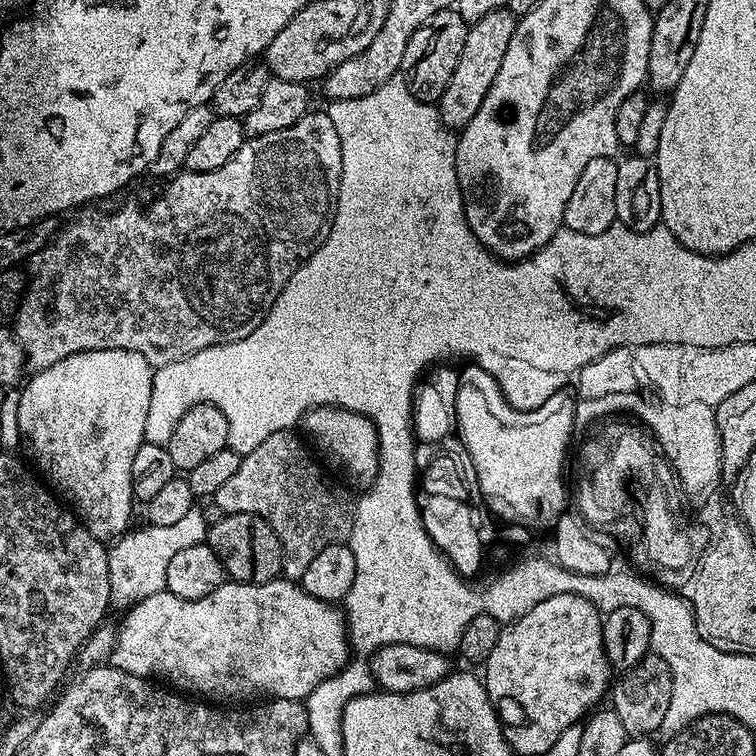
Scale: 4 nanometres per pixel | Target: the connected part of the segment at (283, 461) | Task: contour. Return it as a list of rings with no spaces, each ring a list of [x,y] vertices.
[[[292,430],[275,432],[241,456],[237,472],[217,490],[214,503],[224,514],[245,512],[261,516],[288,546],[301,544],[311,549],[347,541],[354,526],[357,501],[354,496],[352,500],[349,489],[339,479],[324,473],[325,465],[304,449],[296,434]]]

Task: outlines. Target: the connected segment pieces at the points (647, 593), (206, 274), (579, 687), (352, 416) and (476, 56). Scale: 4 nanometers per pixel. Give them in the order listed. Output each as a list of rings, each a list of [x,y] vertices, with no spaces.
[[[636,584],[636,588],[620,588],[620,592],[624,592],[628,607],[640,604],[638,610],[649,620],[651,627],[651,651],[670,666],[672,693],[670,706],[666,706],[666,718],[662,718],[661,737],[673,736],[674,730],[681,729],[668,728],[672,714],[678,714],[680,718],[684,716],[688,724],[688,714],[697,719],[711,712],[724,712],[724,704],[736,706],[736,702],[742,702],[744,680],[748,680],[748,654],[714,650],[714,646],[698,634],[696,620],[690,618],[690,606],[684,608],[687,603],[669,589],[661,588],[658,592],[652,592],[652,588],[644,588],[644,584]]]
[[[310,110],[294,126],[245,139],[244,145],[228,159],[226,166],[218,166],[218,170],[180,170],[180,173],[165,186],[164,193],[149,208],[135,208],[134,205],[128,204],[125,208],[110,213],[108,217],[80,216],[77,220],[70,221],[61,232],[59,229],[44,247],[39,248],[26,261],[26,287],[14,309],[14,337],[20,351],[24,353],[25,365],[29,369],[32,367],[32,370],[39,370],[54,366],[54,362],[65,360],[75,352],[121,348],[134,350],[142,354],[142,358],[146,358],[148,364],[159,366],[180,360],[189,352],[206,350],[210,346],[229,344],[246,338],[246,334],[253,332],[263,322],[264,315],[272,309],[278,294],[282,294],[294,270],[298,270],[298,266],[308,260],[310,254],[314,254],[314,250],[318,250],[320,243],[330,234],[330,226],[336,213],[341,174],[342,146],[338,130],[334,130],[334,122],[330,122],[327,111]]]
[[[564,593],[564,600],[546,598],[546,602],[538,602],[534,610],[522,614],[512,623],[505,623],[494,648],[482,664],[482,681],[493,701],[513,700],[521,704],[537,734],[547,738],[555,738],[570,725],[581,723],[599,705],[596,703],[603,696],[605,699],[614,676],[604,648],[596,648],[596,640],[584,640],[584,636],[596,636],[596,628],[588,628],[588,632],[580,628],[580,640],[576,640],[576,636],[572,636],[572,616],[568,616],[568,624],[564,624],[564,616],[556,620],[556,612],[560,612],[564,604],[568,604],[568,593]]]
[[[325,404],[323,408],[311,408],[306,413],[302,421],[302,428],[312,435],[312,440],[316,443],[317,448],[315,451],[329,465],[332,463],[334,467],[344,471],[343,479],[349,485],[367,486],[371,484],[380,465],[380,443],[376,428],[370,422],[370,418],[345,408],[335,408]]]
[[[510,8],[490,10],[490,14],[478,18],[469,27],[466,46],[462,46],[462,58],[458,58],[458,66],[454,66],[454,74],[450,74],[450,82],[438,101],[440,117],[448,128],[463,130],[478,116],[478,108],[487,100],[490,86],[498,78],[498,70],[504,67],[506,46],[510,46],[510,38],[516,29],[518,16]]]

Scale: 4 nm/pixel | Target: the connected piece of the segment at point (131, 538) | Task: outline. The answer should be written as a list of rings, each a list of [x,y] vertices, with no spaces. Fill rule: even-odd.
[[[174,518],[171,525],[172,528],[176,528],[176,532],[172,532],[172,528],[153,524],[148,524],[152,532],[145,532],[142,526],[137,527],[140,536],[129,530],[108,548],[108,573],[113,605],[118,604],[121,608],[131,606],[147,596],[167,589],[169,575],[179,555],[184,553],[180,546],[184,544],[184,536],[180,536],[180,532],[184,532],[184,520]],[[172,536],[176,536],[176,540],[172,540]],[[164,552],[168,552],[168,556],[164,556]]]

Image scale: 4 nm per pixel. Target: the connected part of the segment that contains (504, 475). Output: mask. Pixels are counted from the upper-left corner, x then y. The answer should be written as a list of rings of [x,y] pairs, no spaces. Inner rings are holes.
[[[474,363],[472,372],[464,376],[459,396],[460,428],[464,428],[464,440],[468,440],[472,456],[476,456],[476,468],[480,468],[484,492],[488,492],[498,506],[529,522],[543,522],[551,516],[565,514],[564,476],[566,480],[566,457],[570,452],[568,439],[572,436],[572,415],[578,412],[578,406],[568,400],[568,396],[556,396],[556,400],[548,400],[540,412],[532,412],[528,417],[520,416],[520,412],[512,412],[512,408],[505,406],[504,400],[500,400],[500,392],[496,392],[496,384],[492,384],[492,380],[484,376],[484,370]]]

